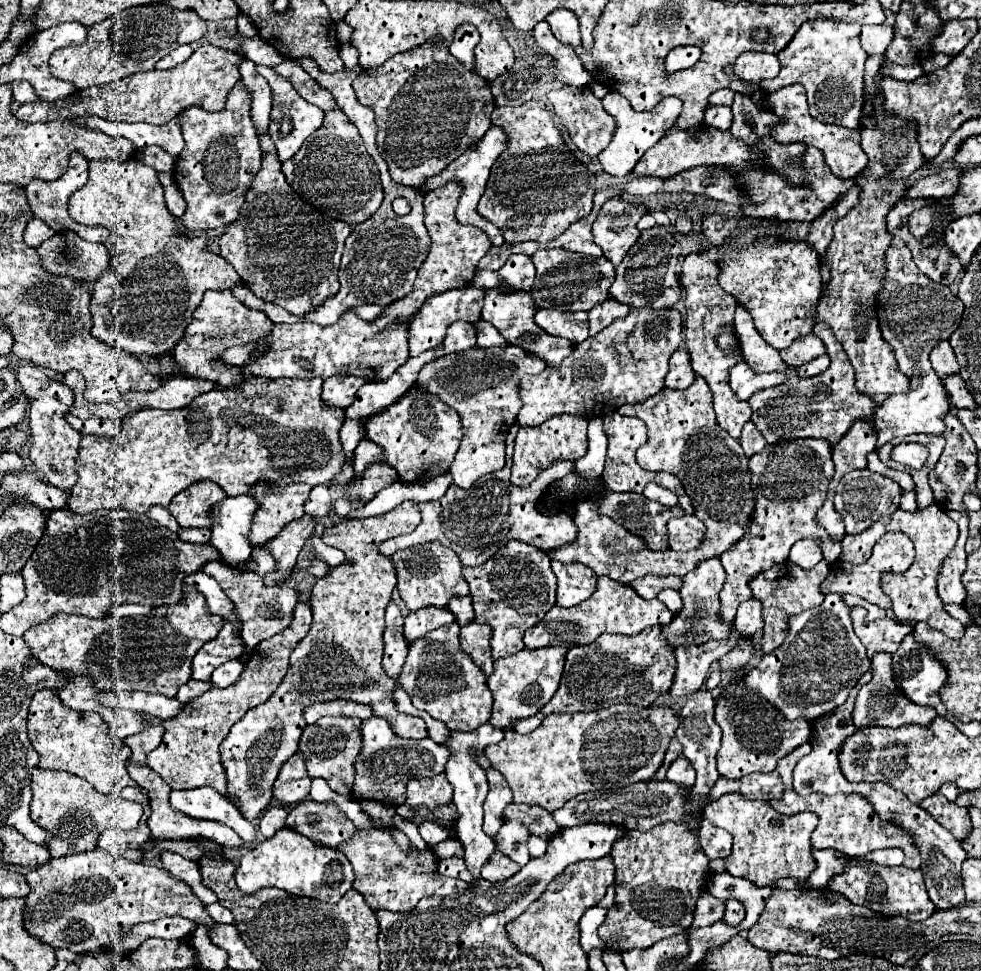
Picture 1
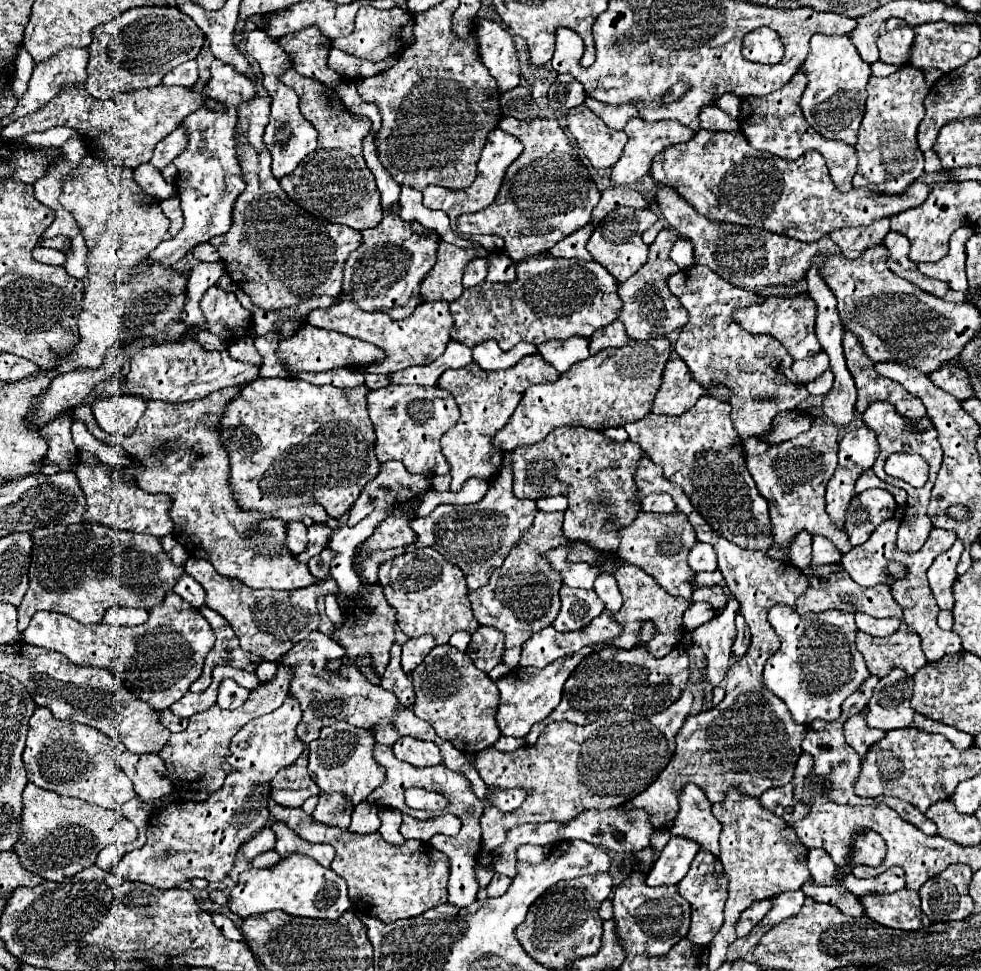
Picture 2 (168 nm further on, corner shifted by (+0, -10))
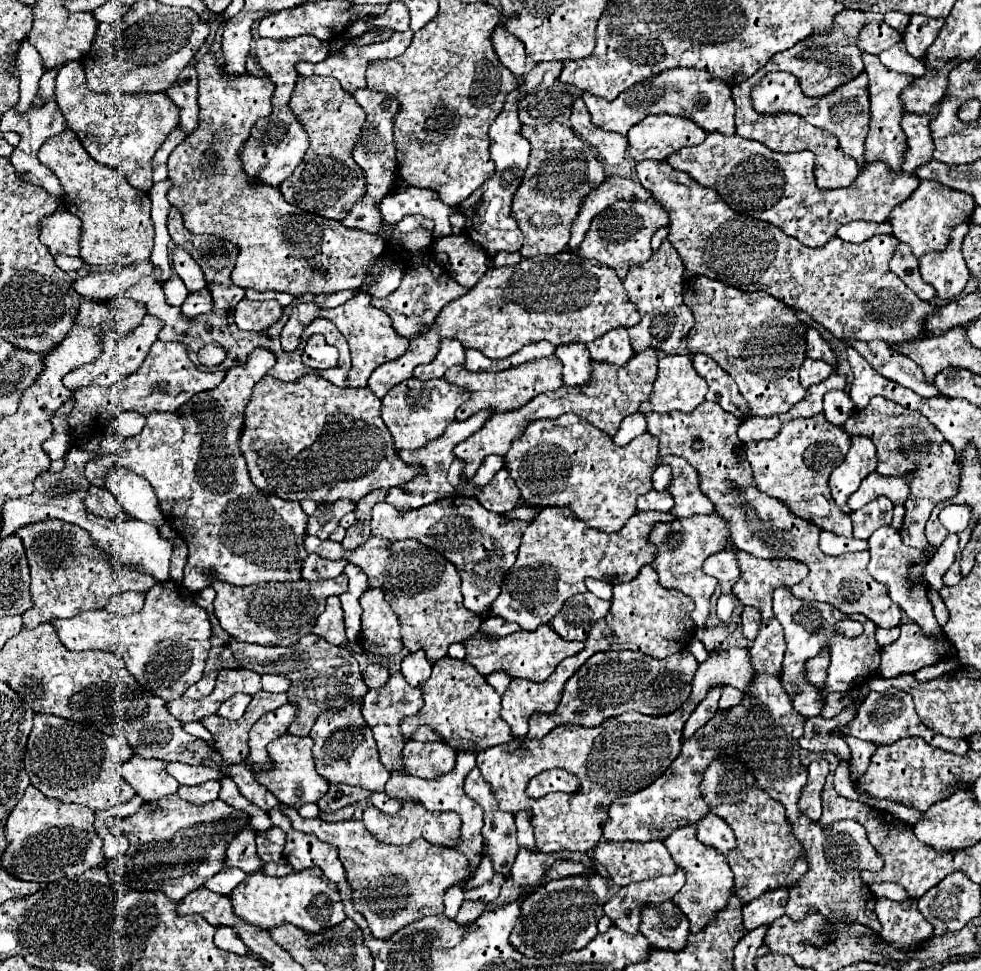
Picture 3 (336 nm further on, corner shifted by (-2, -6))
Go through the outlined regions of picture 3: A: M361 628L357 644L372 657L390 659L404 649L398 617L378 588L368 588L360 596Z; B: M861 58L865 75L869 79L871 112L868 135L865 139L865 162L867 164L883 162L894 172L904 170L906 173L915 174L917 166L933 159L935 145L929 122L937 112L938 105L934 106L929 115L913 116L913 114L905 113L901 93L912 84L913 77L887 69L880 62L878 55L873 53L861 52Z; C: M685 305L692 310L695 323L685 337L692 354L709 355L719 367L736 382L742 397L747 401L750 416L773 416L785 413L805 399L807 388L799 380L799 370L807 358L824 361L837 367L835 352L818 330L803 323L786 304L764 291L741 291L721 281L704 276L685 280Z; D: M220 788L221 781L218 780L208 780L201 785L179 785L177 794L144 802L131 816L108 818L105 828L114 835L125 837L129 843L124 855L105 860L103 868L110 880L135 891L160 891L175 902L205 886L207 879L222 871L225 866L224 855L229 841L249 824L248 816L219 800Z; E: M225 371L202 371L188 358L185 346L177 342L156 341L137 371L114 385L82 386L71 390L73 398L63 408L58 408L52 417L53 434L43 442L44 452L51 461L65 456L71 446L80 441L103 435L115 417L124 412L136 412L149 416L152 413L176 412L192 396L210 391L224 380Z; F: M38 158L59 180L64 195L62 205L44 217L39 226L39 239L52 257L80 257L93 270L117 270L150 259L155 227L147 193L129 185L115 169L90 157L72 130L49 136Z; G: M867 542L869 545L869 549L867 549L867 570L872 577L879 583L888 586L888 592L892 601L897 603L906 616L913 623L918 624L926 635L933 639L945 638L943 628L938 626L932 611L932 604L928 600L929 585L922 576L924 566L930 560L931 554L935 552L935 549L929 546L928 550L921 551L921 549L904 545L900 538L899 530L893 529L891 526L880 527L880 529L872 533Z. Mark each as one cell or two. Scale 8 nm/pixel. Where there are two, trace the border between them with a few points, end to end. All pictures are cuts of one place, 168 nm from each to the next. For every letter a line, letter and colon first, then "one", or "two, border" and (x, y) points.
A: one
B: two, border (905, 114), (899, 120), (899, 127), (904, 133), (905, 141), (901, 169)
C: two, border (809, 327), (806, 330), (807, 357)
D: two, border (177, 793), (181, 798), (193, 804), (200, 805), (218, 800)
E: two, border (73, 398), (73, 407), (64, 421), (71, 445)
F: two, border (60, 206), (80, 219), (79, 256)
G: one

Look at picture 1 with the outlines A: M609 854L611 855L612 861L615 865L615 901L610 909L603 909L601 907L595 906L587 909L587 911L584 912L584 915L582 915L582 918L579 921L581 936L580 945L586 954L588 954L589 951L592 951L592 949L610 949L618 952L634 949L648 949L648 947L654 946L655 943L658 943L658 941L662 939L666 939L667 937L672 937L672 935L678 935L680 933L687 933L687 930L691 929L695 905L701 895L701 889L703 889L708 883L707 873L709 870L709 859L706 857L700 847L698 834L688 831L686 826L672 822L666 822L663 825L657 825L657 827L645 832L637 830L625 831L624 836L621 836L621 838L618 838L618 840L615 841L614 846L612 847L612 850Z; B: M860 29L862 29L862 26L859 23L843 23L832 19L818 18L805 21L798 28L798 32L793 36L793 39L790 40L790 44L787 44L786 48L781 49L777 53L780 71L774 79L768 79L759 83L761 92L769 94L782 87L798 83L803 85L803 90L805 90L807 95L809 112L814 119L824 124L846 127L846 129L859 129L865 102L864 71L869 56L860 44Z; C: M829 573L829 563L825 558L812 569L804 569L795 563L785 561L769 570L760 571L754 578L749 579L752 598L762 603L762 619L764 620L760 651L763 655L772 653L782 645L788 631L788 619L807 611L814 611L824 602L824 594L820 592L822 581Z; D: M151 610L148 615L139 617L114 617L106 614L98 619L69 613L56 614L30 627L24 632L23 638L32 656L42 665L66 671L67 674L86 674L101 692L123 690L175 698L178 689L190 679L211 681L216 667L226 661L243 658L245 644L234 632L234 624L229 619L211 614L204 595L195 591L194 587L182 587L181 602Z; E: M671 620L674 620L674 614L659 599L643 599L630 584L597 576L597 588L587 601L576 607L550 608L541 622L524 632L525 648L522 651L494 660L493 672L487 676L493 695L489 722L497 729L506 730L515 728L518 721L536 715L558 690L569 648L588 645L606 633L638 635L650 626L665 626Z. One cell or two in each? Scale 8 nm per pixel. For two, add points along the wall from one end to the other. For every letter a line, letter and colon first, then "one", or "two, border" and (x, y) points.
A: two, border (607, 909), (604, 920), (597, 928), (597, 935), (604, 943), (605, 948)
B: one
C: one
D: two, border (223, 618), (217, 634), (206, 642), (193, 656), (191, 660), (191, 678)
E: two, border (525, 648), (533, 649), (552, 645), (561, 645), (568, 648)

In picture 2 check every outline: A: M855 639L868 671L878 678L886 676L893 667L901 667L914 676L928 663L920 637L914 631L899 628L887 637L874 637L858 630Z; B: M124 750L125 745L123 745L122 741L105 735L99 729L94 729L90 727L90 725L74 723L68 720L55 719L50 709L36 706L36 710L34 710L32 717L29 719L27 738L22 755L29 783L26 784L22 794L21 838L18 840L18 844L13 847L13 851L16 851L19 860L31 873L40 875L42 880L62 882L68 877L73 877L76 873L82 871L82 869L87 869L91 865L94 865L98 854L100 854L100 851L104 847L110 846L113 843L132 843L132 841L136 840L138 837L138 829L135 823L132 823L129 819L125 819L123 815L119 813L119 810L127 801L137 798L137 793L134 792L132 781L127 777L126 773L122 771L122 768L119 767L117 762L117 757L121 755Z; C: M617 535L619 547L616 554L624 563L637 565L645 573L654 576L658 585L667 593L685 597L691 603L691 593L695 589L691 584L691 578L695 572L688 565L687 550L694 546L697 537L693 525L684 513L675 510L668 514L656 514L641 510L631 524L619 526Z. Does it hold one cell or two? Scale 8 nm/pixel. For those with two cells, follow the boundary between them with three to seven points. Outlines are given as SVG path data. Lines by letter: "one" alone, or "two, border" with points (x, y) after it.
A: one
B: two, border (29, 782), (74, 796), (118, 811)
C: one

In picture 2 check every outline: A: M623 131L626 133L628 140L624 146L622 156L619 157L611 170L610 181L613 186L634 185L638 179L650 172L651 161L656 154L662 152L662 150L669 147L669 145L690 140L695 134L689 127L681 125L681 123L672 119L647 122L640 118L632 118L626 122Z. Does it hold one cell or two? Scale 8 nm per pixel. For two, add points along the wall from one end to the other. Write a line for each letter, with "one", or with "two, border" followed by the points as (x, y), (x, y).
A: one

